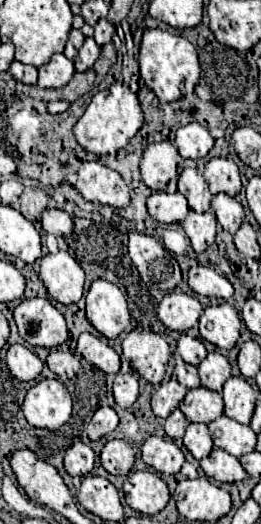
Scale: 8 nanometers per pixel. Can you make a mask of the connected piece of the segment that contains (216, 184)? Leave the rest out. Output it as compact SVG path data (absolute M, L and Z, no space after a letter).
M210 158L204 166L204 178L210 186L212 194L226 192L230 196L240 194L240 170L232 160L226 158Z

